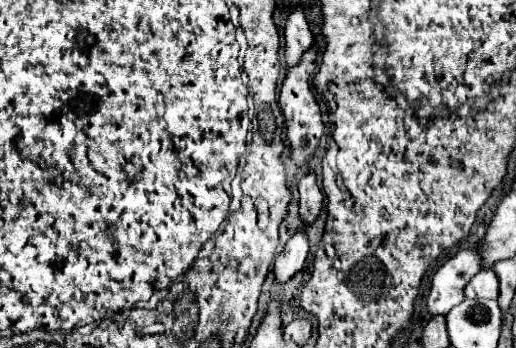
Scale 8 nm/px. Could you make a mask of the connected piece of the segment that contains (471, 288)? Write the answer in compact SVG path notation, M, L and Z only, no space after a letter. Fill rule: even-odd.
M480 270L464 288L466 298L498 298L498 278L492 270Z

